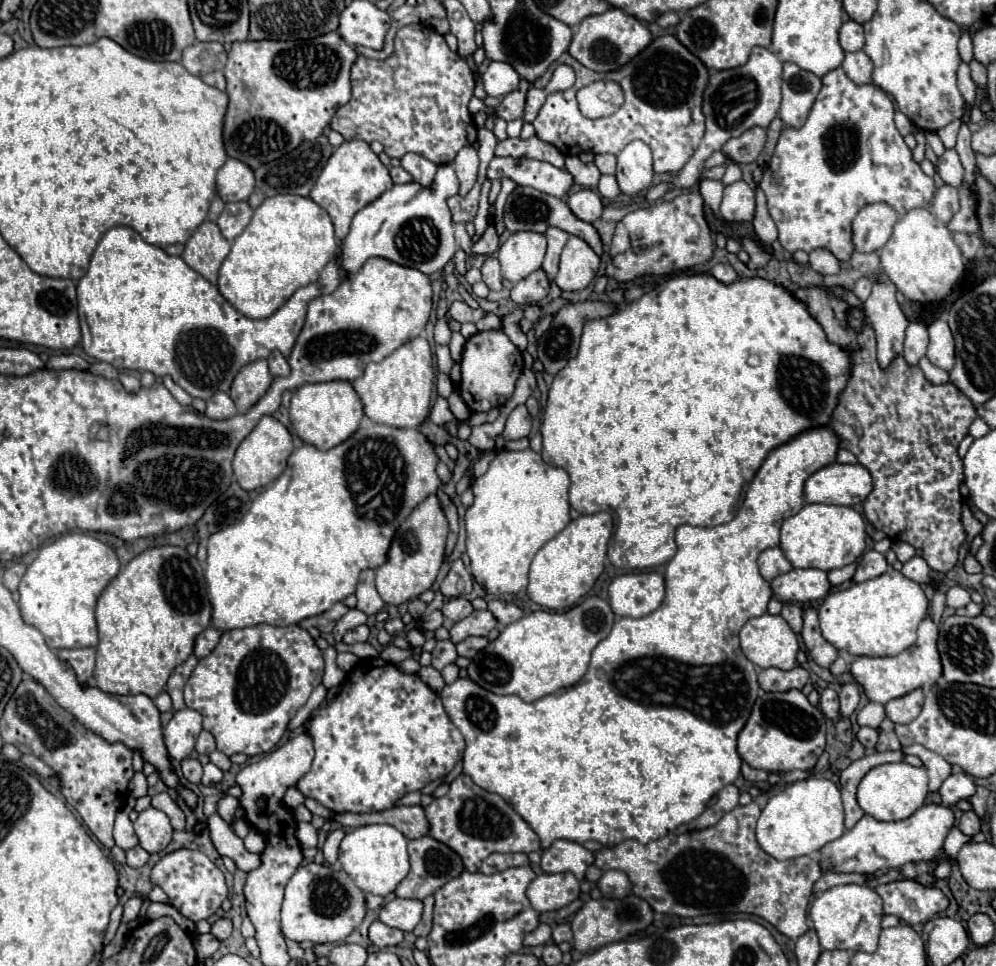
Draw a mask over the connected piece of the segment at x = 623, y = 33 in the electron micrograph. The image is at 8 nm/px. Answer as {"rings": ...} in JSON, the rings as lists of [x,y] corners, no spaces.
{"rings":[[[608,9],[606,13],[586,17],[580,23],[568,51],[584,67],[598,73],[608,73],[624,67],[624,63],[630,63],[644,47],[648,47],[648,43],[652,43],[652,33],[642,21],[632,15],[626,15],[620,9]]]}

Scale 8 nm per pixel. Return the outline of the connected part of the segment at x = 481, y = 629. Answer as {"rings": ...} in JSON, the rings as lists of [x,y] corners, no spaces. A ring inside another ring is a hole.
{"rings":[[[474,611],[472,615],[468,615],[466,619],[448,625],[450,631],[450,641],[452,643],[460,643],[470,635],[476,637],[484,637],[490,633],[490,629],[494,629],[498,625],[498,621],[494,619],[494,615],[490,611]]]}

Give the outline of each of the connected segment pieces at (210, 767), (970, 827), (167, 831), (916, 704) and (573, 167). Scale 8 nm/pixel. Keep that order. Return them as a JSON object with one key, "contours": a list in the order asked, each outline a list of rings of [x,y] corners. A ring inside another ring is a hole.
{"contours":[[[[208,763],[204,765],[204,777],[202,777],[202,785],[216,785],[222,781],[222,771],[214,765],[214,763]]],[[[966,811],[960,821],[958,821],[958,829],[966,835],[976,835],[980,833],[980,817],[974,811]]],[[[148,807],[138,815],[138,819],[134,821],[134,829],[140,847],[144,847],[148,853],[164,851],[172,841],[172,831],[174,831],[170,819],[154,807]]],[[[922,689],[910,691],[908,695],[902,695],[900,699],[892,699],[886,705],[886,715],[894,721],[894,723],[910,723],[918,717],[920,709],[922,709]]],[[[566,157],[566,167],[574,175],[574,183],[580,187],[594,189],[602,177],[596,165],[586,165],[578,157]]]]}

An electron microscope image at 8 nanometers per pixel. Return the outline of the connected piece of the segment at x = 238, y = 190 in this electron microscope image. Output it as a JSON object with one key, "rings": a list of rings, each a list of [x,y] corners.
{"rings":[[[228,159],[218,169],[216,187],[224,203],[246,201],[254,191],[254,171],[238,159]]]}

